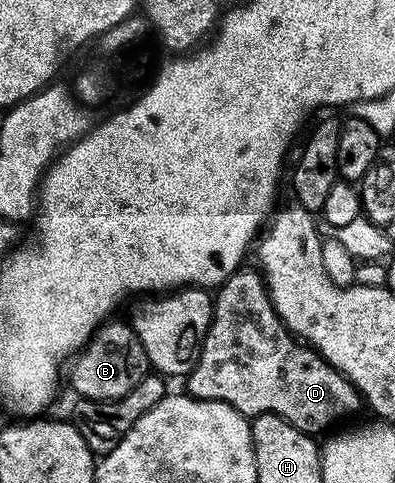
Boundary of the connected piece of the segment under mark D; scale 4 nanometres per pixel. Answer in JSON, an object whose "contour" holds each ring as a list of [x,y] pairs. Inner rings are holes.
{"contour":[[[244,271],[229,276],[215,293],[212,326],[198,362],[186,377],[187,395],[195,400],[226,402],[249,418],[272,412],[303,432],[327,433],[335,420],[362,408],[360,393],[323,356],[304,346],[272,364],[272,348],[264,344],[268,340],[268,312],[270,316],[268,285],[259,271]]]}

